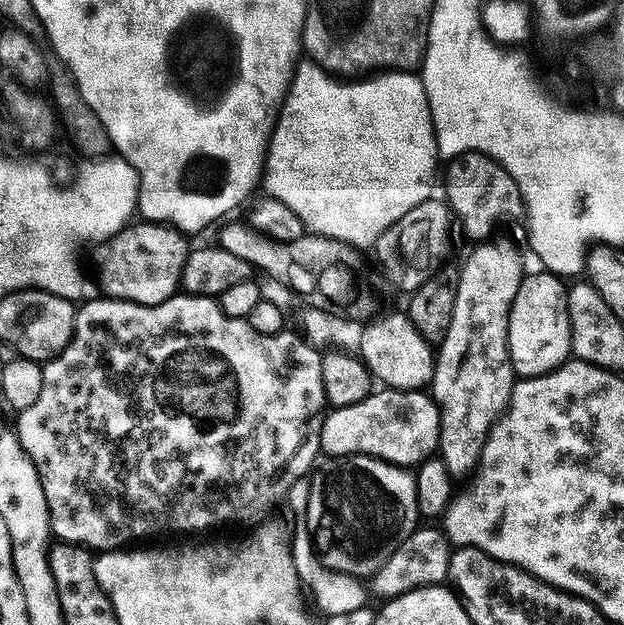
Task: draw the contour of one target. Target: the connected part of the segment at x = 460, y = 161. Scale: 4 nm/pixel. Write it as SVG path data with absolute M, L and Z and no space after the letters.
M465 152L459 156L453 157L449 161L450 164L446 168L446 193L444 199L450 206L450 211L462 223L462 228L466 231L466 236L473 242L482 242L487 239L486 236L493 228L494 223L497 222L501 216L514 216L523 211L524 205L522 202L522 195L516 186L516 182L512 178L512 174L508 174L508 170L504 170L492 158L488 158L479 152Z

